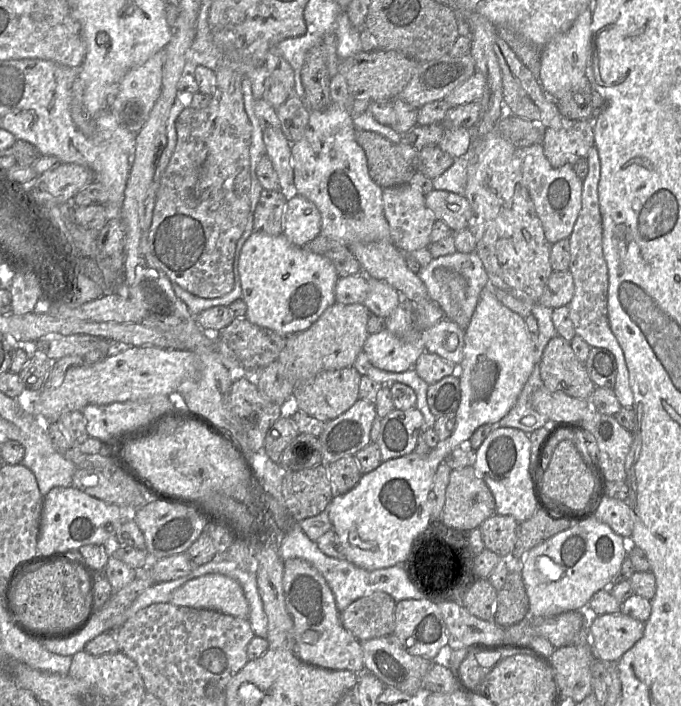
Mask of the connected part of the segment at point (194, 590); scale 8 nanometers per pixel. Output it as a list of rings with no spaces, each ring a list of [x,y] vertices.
[[[216,573],[187,581],[173,591],[170,603],[176,606],[210,609],[241,619],[248,619],[249,605],[241,585]]]

